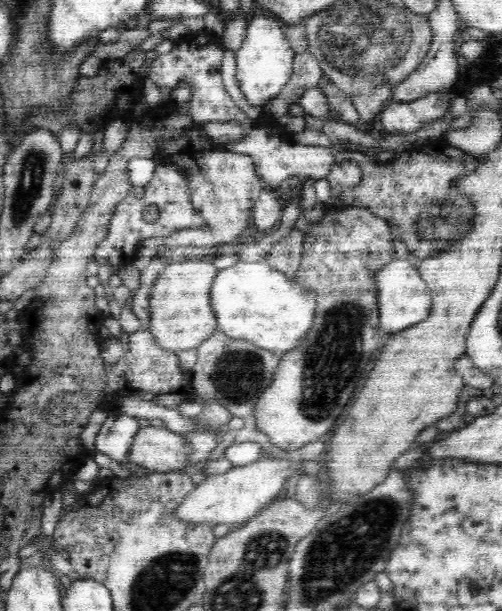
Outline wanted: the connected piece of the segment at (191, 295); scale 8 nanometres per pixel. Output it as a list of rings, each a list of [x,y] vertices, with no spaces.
[[[206,258],[167,264],[167,268],[159,274],[150,293],[149,313],[151,334],[161,348],[176,353],[197,349],[207,338],[211,338],[211,334],[219,330],[209,294],[217,274],[219,271],[214,268],[211,259]]]

